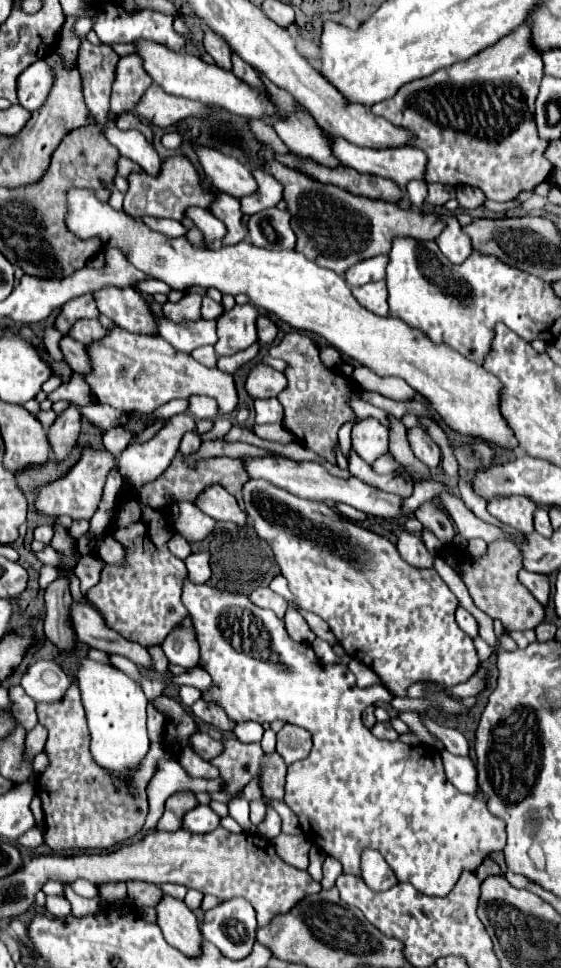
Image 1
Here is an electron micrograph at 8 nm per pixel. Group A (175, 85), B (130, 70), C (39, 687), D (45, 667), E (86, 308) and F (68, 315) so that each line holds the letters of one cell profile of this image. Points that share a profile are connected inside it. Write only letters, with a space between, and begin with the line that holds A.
A
B
C D
E F

